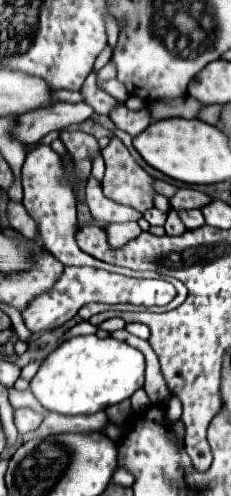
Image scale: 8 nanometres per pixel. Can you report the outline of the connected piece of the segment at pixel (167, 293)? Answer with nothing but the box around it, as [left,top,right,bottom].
[22,267,176,333]

